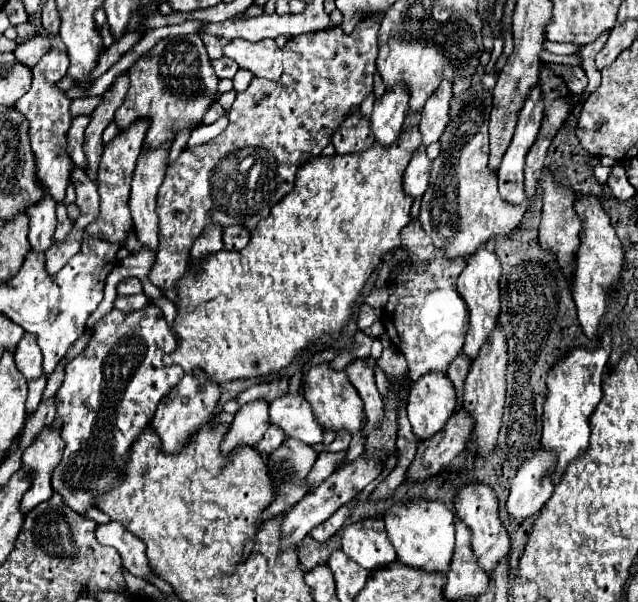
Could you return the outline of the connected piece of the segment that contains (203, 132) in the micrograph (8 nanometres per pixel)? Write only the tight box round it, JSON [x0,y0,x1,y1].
[186,114,228,148]

